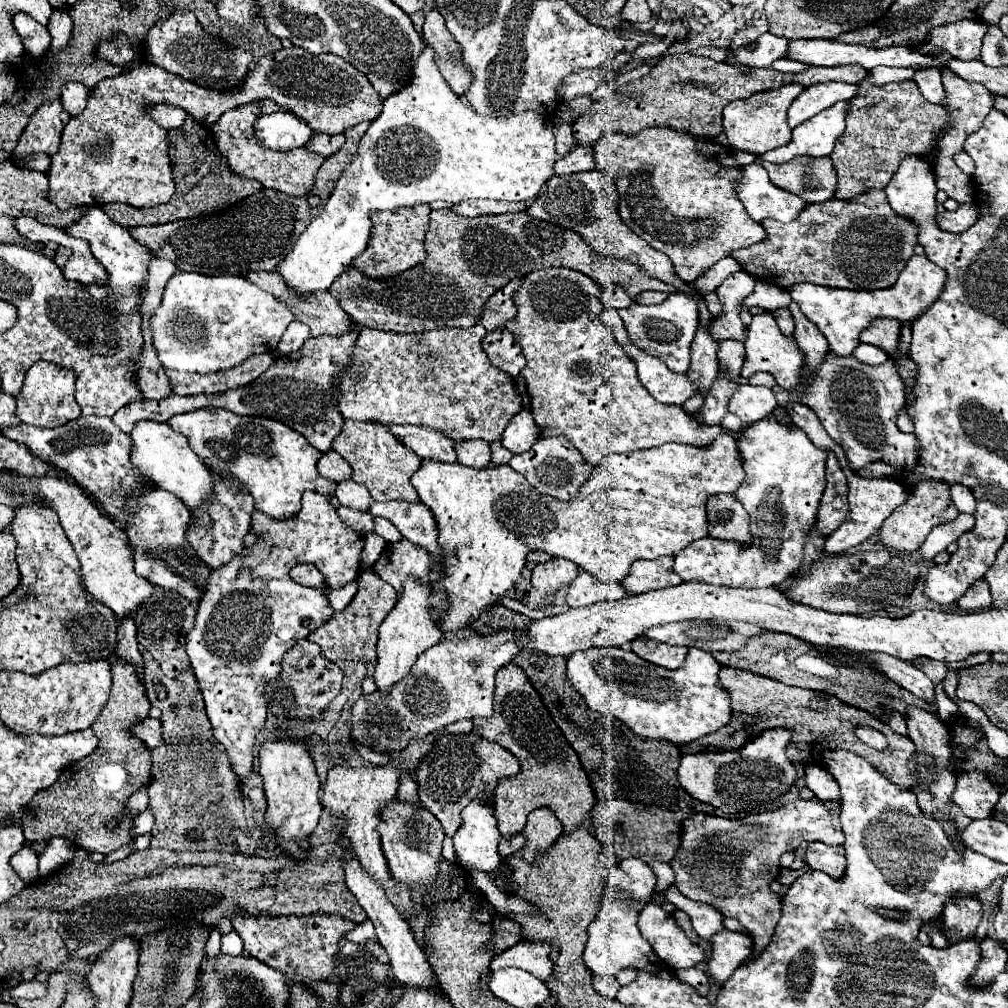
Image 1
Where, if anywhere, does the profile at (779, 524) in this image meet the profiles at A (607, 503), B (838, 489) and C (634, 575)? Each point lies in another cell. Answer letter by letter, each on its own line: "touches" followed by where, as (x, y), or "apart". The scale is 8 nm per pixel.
A: touches (742, 464)
B: touches (823, 489)
C: touches (674, 572)

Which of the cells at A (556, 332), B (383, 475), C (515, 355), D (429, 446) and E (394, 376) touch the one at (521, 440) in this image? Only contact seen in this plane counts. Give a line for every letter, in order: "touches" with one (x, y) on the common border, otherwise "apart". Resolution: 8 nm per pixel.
A: touches (535, 423)
B: apart
C: apart
D: apart
E: touches (508, 424)

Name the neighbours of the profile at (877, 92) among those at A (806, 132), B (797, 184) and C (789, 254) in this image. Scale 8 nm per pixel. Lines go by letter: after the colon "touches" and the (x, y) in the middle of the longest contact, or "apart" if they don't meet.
A: touches (843, 128)
B: touches (835, 176)
C: touches (858, 195)

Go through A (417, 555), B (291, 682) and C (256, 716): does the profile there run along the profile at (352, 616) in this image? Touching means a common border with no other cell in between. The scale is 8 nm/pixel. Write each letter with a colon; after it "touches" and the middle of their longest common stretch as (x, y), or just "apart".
A: touches (384, 580)
B: touches (320, 650)
C: touches (320, 625)

